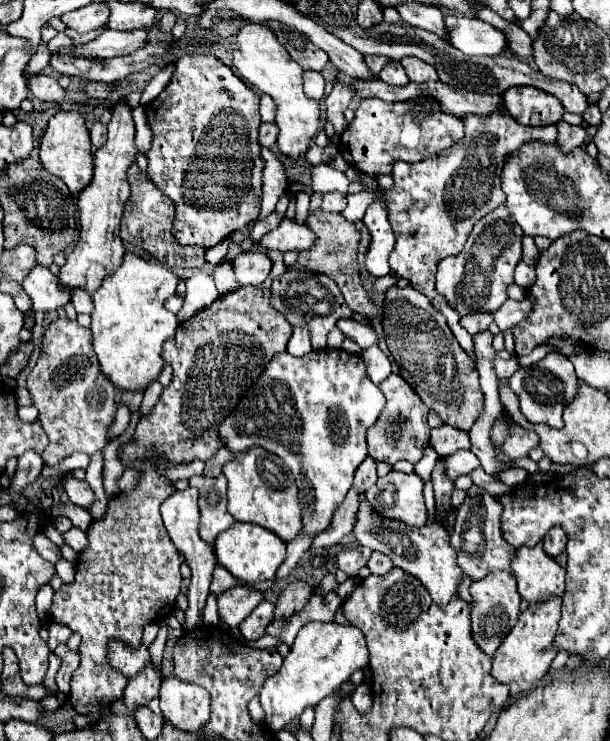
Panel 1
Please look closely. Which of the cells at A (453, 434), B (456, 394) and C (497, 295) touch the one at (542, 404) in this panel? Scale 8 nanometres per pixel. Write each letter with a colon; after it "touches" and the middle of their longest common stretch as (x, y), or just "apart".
A: apart
B: apart
C: apart

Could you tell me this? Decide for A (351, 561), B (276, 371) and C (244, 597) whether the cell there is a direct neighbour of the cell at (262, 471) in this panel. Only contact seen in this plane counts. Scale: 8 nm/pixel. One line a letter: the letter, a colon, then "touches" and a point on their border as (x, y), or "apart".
A: apart
B: touches (290, 472)
C: apart

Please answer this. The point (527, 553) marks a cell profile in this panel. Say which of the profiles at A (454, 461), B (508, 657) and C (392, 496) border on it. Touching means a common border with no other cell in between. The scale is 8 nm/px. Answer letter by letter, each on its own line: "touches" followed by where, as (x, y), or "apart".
A: apart
B: touches (546, 600)
C: apart

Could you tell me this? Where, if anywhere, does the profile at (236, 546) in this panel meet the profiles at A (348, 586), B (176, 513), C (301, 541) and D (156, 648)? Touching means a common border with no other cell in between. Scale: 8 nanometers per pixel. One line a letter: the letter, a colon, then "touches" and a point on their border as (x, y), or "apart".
A: apart
B: touches (214, 555)
C: touches (282, 563)
D: apart

